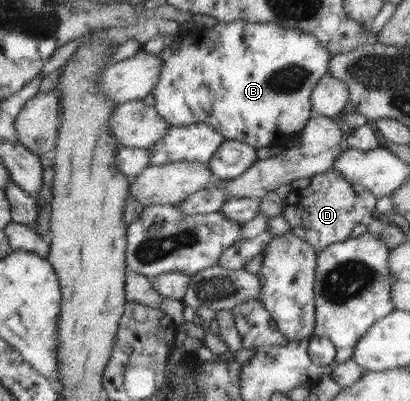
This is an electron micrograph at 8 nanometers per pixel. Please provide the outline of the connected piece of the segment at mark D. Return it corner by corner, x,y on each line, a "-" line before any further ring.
327,170
314,174
310,179
309,186
300,190
293,189
280,203
291,231
294,235
306,239
316,249
316,253
326,245
348,239
357,224
370,214
376,214
377,198
362,184
348,181
340,171

